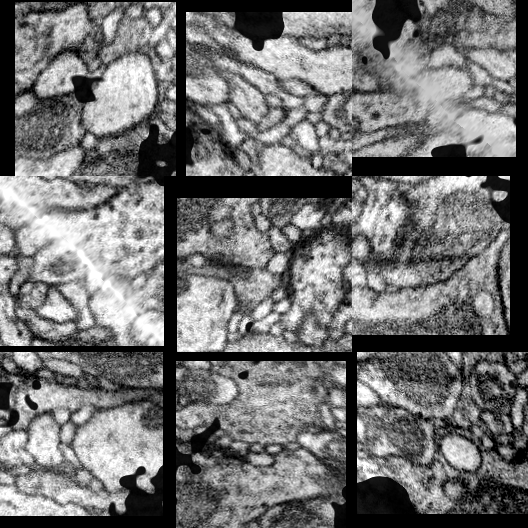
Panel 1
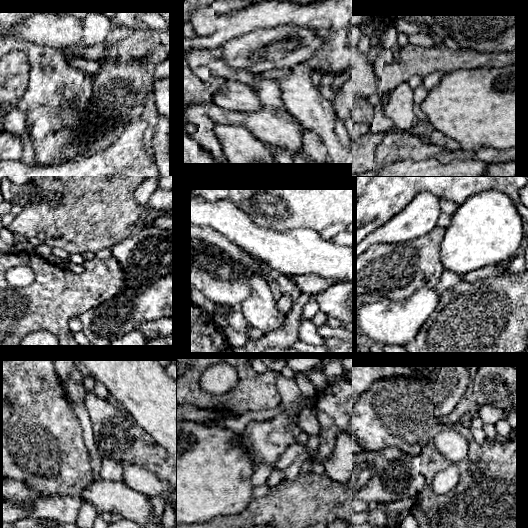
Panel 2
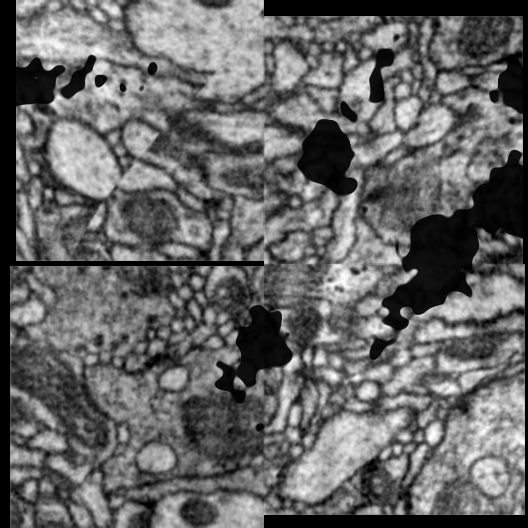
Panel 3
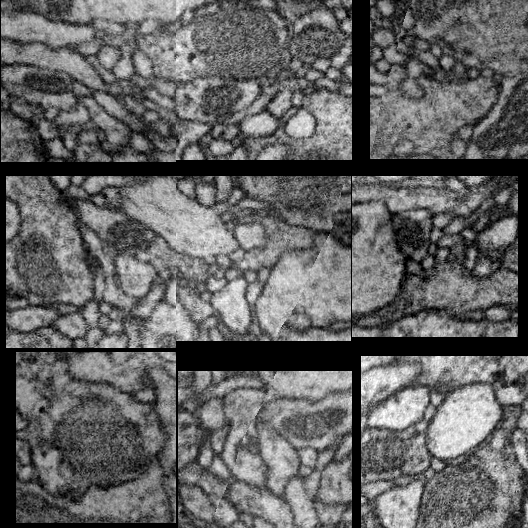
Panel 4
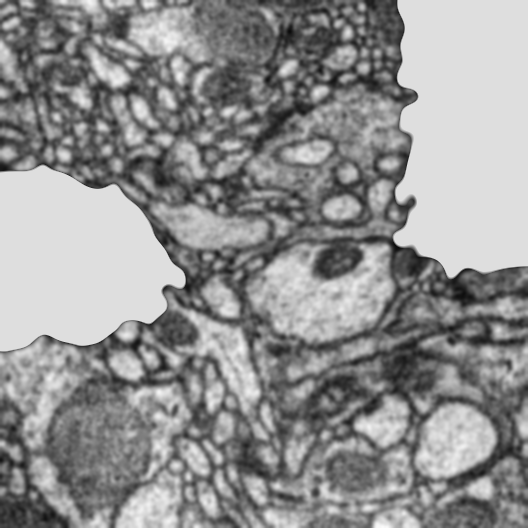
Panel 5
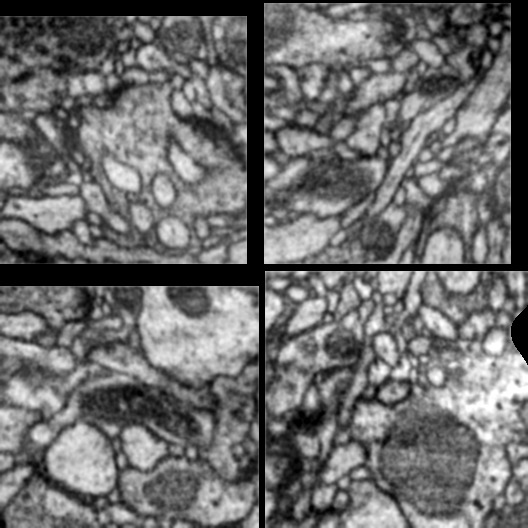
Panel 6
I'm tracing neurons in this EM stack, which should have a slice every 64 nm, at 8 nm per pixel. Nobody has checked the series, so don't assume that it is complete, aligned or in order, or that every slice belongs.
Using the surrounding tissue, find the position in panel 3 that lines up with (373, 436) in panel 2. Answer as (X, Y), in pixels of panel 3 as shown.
(329, 289)

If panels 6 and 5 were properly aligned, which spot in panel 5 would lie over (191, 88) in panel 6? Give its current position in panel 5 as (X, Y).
(302, 81)

